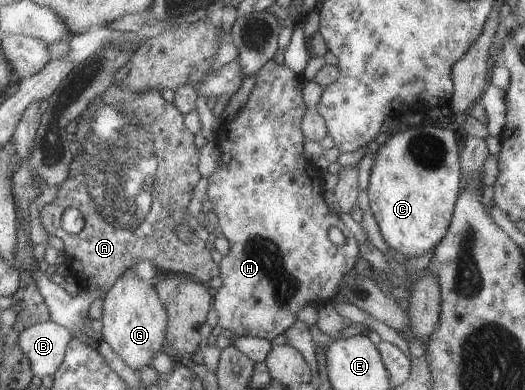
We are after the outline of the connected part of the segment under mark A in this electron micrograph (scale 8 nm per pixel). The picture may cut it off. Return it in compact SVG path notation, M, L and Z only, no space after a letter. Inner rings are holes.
M110 84L102 94L99 94L99 96L93 98L88 103L88 108L84 112L81 112L80 116L75 118L75 121L78 125L77 131L73 134L73 139L70 140L69 144L69 152L71 152L72 160L69 164L68 176L66 180L58 186L57 198L39 210L39 218L46 233L63 241L63 245L65 245L63 250L64 258L71 258L73 262L79 262L84 274L77 274L77 276L83 278L83 280L87 280L85 287L88 289L101 290L103 294L105 294L121 274L124 274L129 268L144 260L149 261L151 265L155 267L157 274L161 275L180 274L186 275L189 278L193 276L193 278L197 278L197 280L201 282L208 282L211 278L218 276L220 274L219 266L213 262L210 251L205 248L207 243L206 239L208 237L206 230L207 224L202 218L196 219L187 211L187 205L192 199L194 187L202 177L198 172L198 149L193 143L194 135L187 131L183 123L183 115L179 113L179 110L177 110L172 103L165 101L157 90L150 89L143 93L131 93L127 88ZM67 207L75 208L83 215L85 225L78 234L67 234L67 232L64 232L63 228L61 228L60 218L62 212ZM182 223L188 225L189 231L192 233L192 237L190 237L188 241L181 241L174 232L176 227Z

